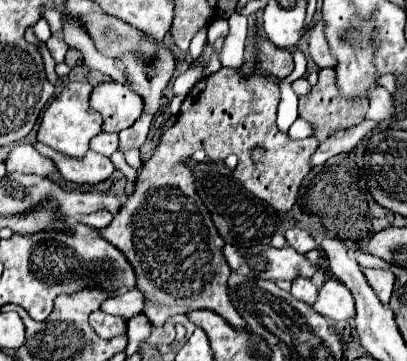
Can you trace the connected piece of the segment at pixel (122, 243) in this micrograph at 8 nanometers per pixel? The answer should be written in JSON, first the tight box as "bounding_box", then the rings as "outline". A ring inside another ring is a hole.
{"bounding_box":[100,35,318,329],"outline":[[[258,35],[254,41],[254,47],[258,55],[256,71],[250,73],[248,77],[242,77],[240,71],[236,69],[224,67],[218,73],[194,85],[194,89],[188,93],[186,101],[180,107],[178,121],[162,135],[162,141],[156,147],[154,155],[142,165],[134,193],[126,199],[124,207],[118,211],[112,223],[104,231],[100,231],[102,237],[108,243],[112,243],[116,249],[120,249],[124,257],[128,259],[128,263],[134,267],[136,289],[144,295],[142,313],[156,327],[162,326],[170,315],[188,313],[194,309],[210,309],[218,313],[220,317],[224,317],[226,323],[230,323],[234,329],[246,329],[244,319],[236,313],[236,309],[232,307],[228,299],[226,281],[230,275],[230,267],[222,255],[224,241],[220,239],[206,207],[200,203],[200,197],[196,197],[192,169],[185,164],[188,157],[192,157],[194,151],[201,149],[212,161],[224,160],[229,154],[235,153],[239,162],[232,173],[233,177],[251,195],[272,205],[276,211],[288,211],[294,205],[302,179],[312,169],[310,157],[318,149],[318,141],[314,137],[294,141],[288,137],[288,133],[282,133],[276,127],[276,109],[280,101],[280,91],[278,91],[276,81],[280,81],[282,77],[294,71],[292,53],[288,49],[274,47],[268,39],[260,39]],[[254,147],[264,149],[264,157],[258,162],[253,161],[249,156]]]}

